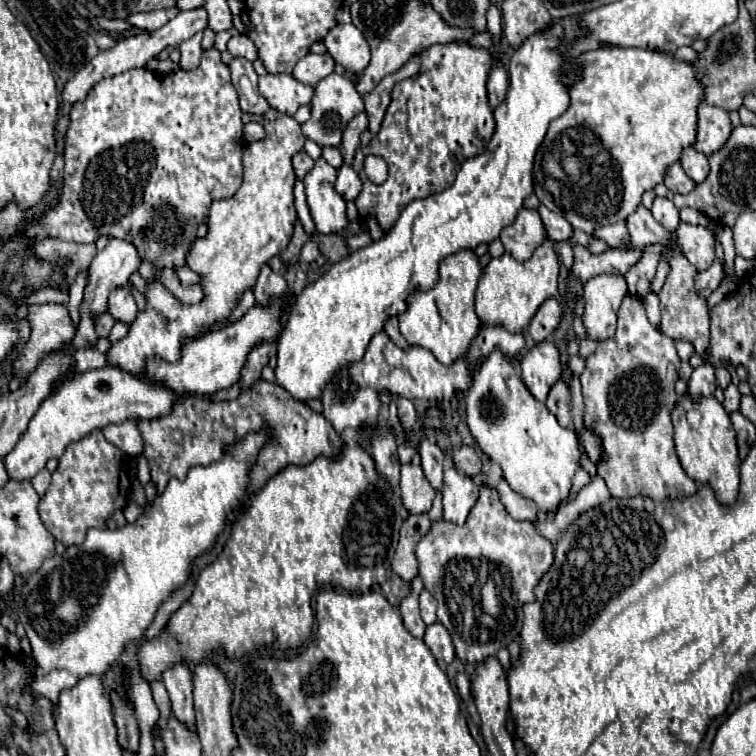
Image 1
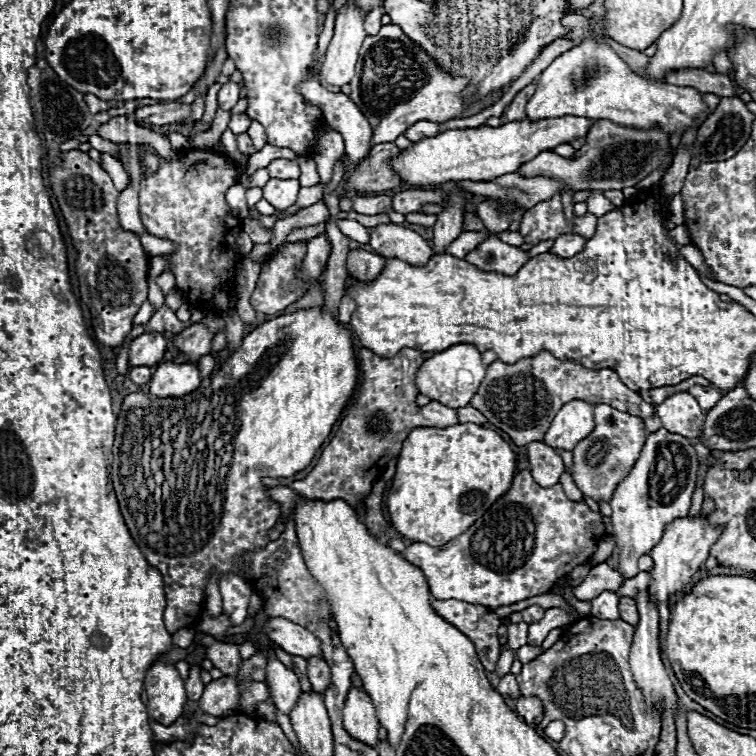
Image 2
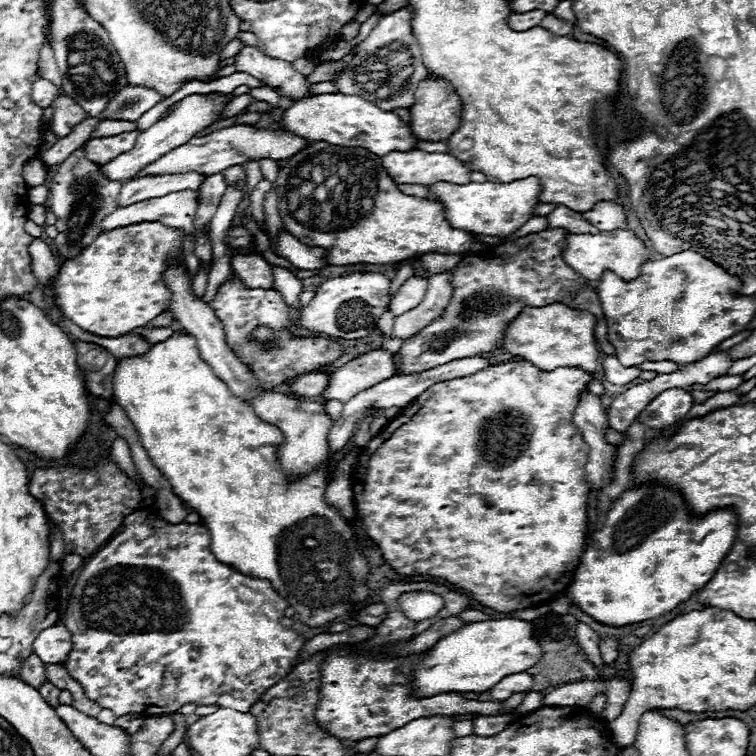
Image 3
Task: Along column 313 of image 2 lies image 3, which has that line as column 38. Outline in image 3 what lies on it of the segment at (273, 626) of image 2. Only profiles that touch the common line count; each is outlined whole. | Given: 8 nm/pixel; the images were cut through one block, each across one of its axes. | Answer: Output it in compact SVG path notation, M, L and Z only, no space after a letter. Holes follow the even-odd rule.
M64 624L46 628L32 642L32 652L44 664L64 664L66 658L68 658L70 648L72 648L72 636L64 628Z

